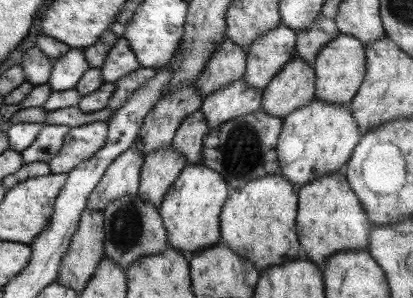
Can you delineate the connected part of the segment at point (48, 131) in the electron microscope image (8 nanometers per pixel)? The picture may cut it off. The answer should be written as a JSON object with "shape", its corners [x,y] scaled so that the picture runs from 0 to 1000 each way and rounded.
{"shape":[[[114,416],[85,456],[80,480],[48,510],[61,550],[77,544],[116,547],[153,487],[153,453],[167,426],[143,416]]]}

